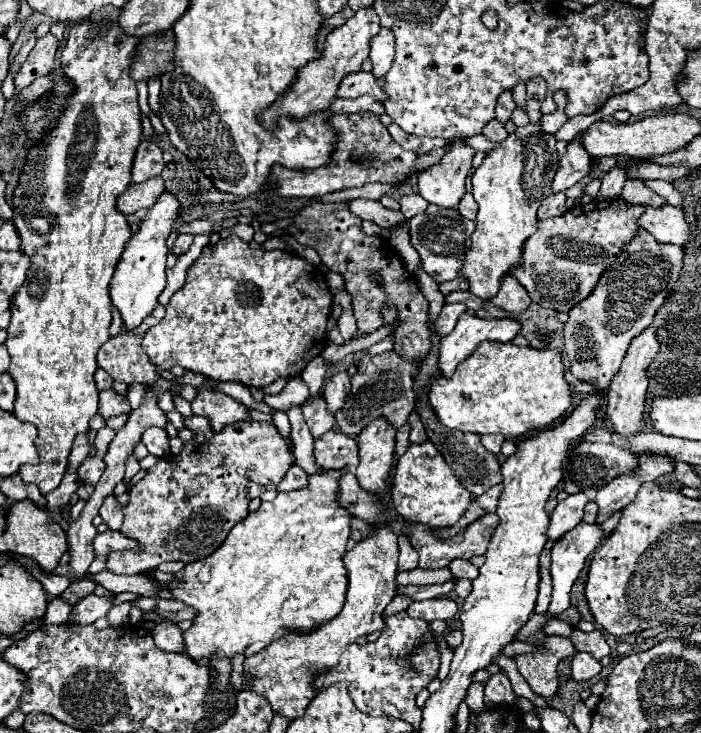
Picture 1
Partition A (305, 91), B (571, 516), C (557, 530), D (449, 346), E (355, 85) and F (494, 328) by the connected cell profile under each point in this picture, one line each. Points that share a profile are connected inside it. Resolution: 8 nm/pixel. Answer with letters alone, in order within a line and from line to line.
A
B C
D F
E

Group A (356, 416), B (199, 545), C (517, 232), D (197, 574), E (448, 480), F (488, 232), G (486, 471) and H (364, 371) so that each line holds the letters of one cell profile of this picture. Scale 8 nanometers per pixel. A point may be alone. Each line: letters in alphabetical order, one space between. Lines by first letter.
A H
B
C F
D
E
G

